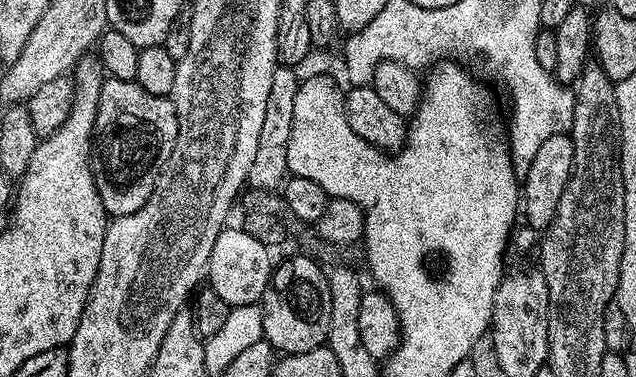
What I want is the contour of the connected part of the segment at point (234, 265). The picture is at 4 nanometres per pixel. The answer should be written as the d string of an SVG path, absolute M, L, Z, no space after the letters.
M228 226L217 237L217 241L213 241L213 253L209 257L205 272L209 290L217 293L217 297L221 297L221 301L225 301L231 308L259 303L271 280L271 255L269 248L261 245L261 241L254 237L249 237L249 233L245 233L242 226Z

